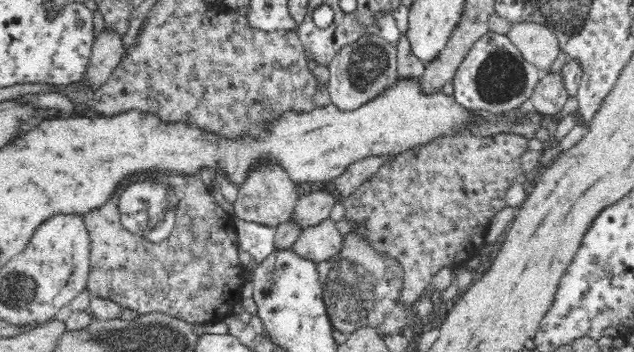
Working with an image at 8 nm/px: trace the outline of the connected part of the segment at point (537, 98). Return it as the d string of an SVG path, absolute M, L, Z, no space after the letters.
M544 73L530 100L539 116L555 117L563 111L568 98L562 75Z

